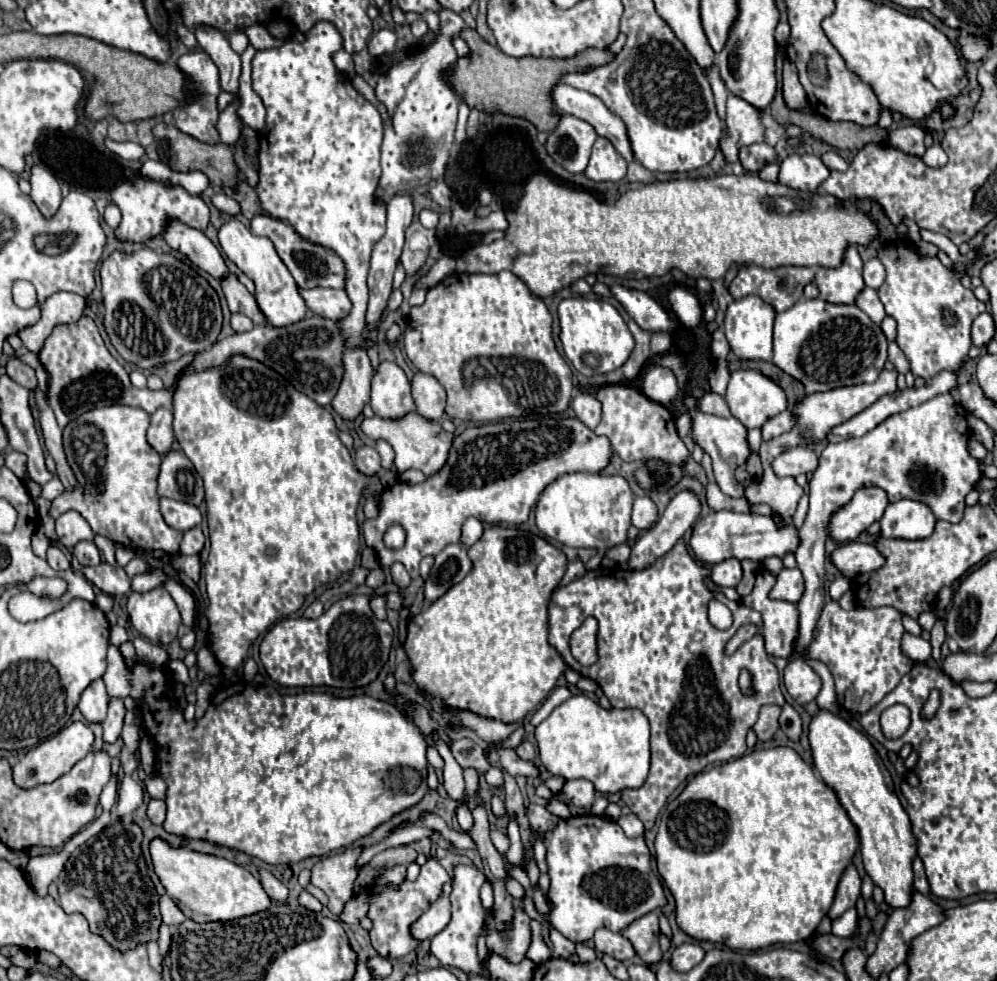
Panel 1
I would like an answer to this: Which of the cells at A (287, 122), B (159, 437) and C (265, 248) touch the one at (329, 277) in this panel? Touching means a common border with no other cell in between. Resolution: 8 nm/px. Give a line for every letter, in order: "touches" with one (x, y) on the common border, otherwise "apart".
A: touches (314, 241)
B: apart
C: touches (277, 254)

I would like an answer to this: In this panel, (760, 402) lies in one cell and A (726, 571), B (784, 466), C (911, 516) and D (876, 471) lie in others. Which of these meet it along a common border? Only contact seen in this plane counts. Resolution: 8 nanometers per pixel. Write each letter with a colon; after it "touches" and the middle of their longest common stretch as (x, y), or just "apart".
A: apart
B: apart
C: apart
D: apart

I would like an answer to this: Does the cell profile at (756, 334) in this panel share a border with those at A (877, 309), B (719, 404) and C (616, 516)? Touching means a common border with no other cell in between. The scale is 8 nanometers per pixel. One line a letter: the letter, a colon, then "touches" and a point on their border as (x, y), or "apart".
A: apart
B: apart
C: apart

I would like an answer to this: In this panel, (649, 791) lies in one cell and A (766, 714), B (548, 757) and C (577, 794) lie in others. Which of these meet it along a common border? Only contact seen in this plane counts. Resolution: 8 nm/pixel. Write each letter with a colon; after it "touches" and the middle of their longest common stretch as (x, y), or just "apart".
A: touches (761, 707)
B: touches (649, 745)
C: apart

